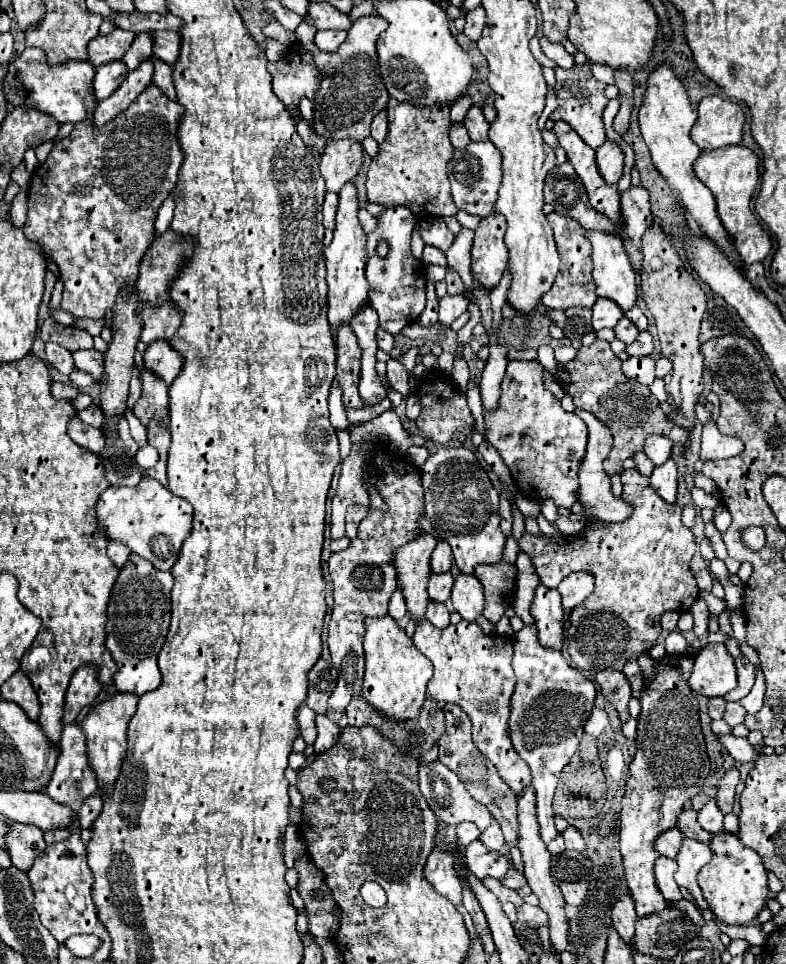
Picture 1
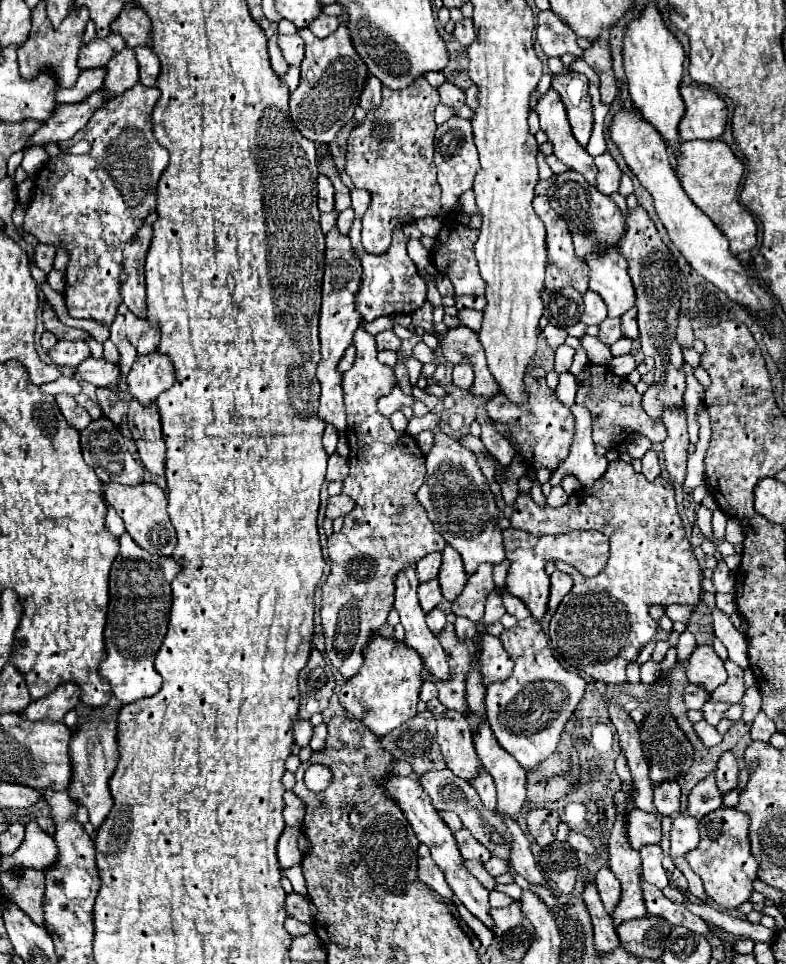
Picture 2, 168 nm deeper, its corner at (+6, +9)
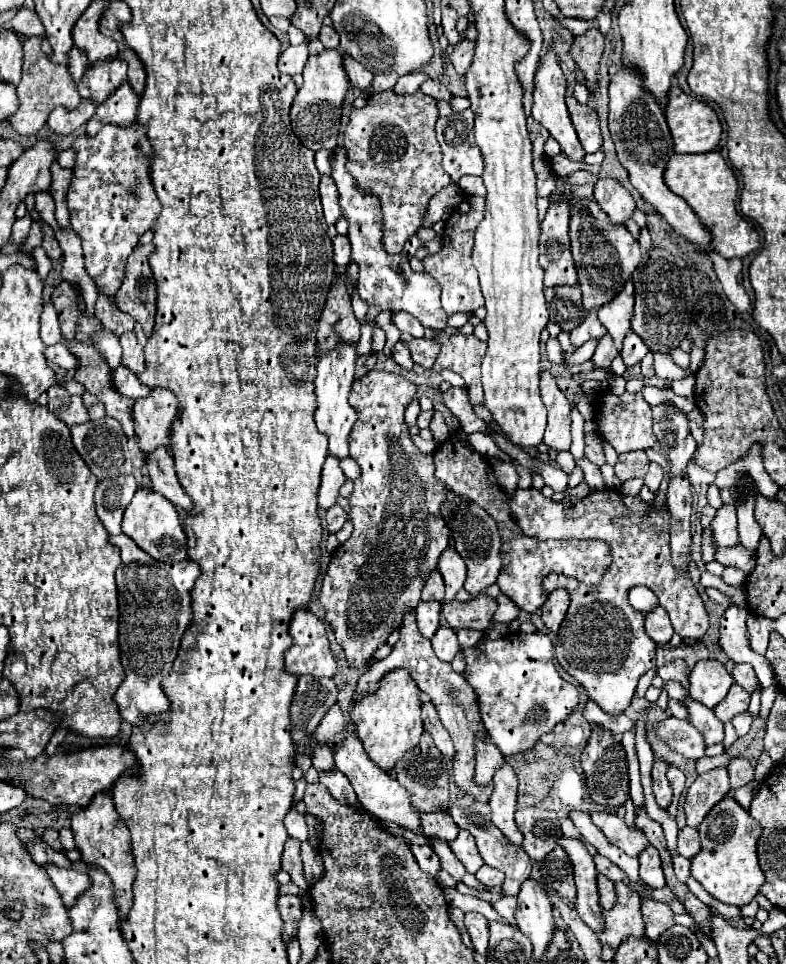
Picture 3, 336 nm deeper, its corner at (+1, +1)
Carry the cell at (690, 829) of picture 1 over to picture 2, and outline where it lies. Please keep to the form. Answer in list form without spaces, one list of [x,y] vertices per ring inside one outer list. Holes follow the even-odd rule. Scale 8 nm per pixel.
[[[662,782],[654,788],[654,806],[662,816],[674,818],[680,814],[680,786],[676,782]]]

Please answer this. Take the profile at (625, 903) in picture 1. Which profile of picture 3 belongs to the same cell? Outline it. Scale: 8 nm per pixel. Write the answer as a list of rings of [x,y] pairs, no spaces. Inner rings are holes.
[[[599,874],[597,876],[597,888],[599,888],[599,904],[601,904],[601,908],[603,910],[609,910],[609,908],[613,908],[613,902],[615,902],[615,884],[609,880],[609,878],[605,878],[603,874]]]

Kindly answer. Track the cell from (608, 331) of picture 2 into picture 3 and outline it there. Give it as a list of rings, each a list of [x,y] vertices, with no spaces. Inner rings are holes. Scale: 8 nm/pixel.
[[[603,336],[597,344],[597,350],[591,358],[591,362],[595,364],[595,368],[609,368],[609,364],[613,362],[613,358],[619,354],[619,350],[615,348],[613,340],[609,336]]]

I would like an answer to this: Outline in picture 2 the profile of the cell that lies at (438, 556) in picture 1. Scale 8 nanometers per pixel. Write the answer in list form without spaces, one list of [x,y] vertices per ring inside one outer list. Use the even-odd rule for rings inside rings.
[[[432,552],[426,554],[418,564],[416,564],[416,572],[418,572],[418,580],[426,582],[438,576],[438,570],[442,566],[442,552]]]

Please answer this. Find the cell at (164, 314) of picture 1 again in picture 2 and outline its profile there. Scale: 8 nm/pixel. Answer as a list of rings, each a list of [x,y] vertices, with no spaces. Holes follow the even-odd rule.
[[[128,312],[126,330],[128,330],[128,340],[136,346],[140,356],[156,350],[160,342],[160,332],[158,332],[158,326],[152,326],[148,322],[148,318],[136,318],[132,312]]]

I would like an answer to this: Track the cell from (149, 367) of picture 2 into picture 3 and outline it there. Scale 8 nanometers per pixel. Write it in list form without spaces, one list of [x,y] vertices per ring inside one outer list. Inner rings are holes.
[[[153,388],[149,398],[139,398],[133,408],[135,434],[143,458],[153,450],[171,450],[171,424],[177,416],[177,398],[165,388]]]

